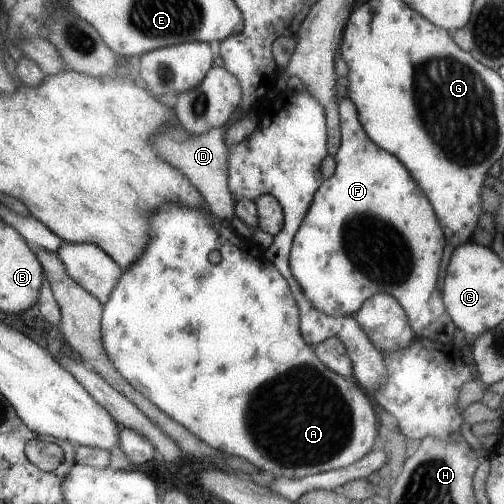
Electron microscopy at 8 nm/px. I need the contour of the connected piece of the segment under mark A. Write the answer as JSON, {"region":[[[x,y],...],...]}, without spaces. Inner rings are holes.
{"region":[[[166,202],[166,206],[162,204],[154,212],[154,216],[150,216],[150,242],[144,248],[142,256],[132,266],[123,269],[122,280],[112,292],[110,302],[105,304],[103,323],[106,350],[110,352],[116,368],[135,389],[171,416],[172,420],[184,428],[190,428],[190,432],[204,444],[208,444],[214,450],[225,452],[228,456],[238,456],[256,471],[272,472],[275,477],[300,479],[350,466],[365,458],[366,454],[374,449],[374,442],[378,436],[376,414],[364,390],[354,382],[353,377],[342,378],[338,373],[334,374],[333,369],[317,355],[313,345],[304,339],[301,333],[301,309],[294,300],[293,289],[277,265],[265,255],[265,250],[251,240],[238,236],[233,228],[210,210],[206,212],[202,208]],[[212,250],[220,252],[220,264],[212,264],[208,260],[208,254]]]}

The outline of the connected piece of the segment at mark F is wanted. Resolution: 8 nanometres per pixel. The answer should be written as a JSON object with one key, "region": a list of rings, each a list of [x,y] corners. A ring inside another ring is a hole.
{"region":[[[347,95],[342,98],[341,108],[341,146],[334,156],[336,168],[334,174],[322,184],[314,208],[309,208],[310,216],[298,232],[298,240],[293,240],[290,252],[290,270],[302,285],[306,298],[316,310],[326,316],[355,316],[362,304],[374,294],[386,293],[393,296],[405,309],[406,316],[416,336],[440,341],[444,345],[453,345],[454,325],[448,330],[448,316],[438,290],[438,274],[442,264],[442,250],[446,246],[446,233],[438,224],[437,213],[429,196],[418,186],[409,169],[391,152],[370,140],[361,123],[357,105]]]}

